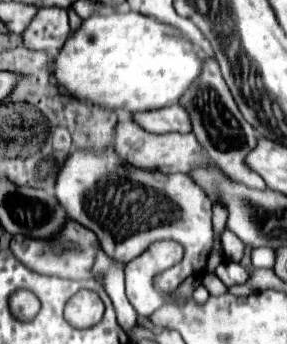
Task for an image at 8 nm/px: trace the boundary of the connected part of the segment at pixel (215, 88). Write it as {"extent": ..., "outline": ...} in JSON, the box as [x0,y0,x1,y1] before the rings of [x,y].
{"extent":[179,60,265,190],"outline":[[[203,60],[201,64],[201,72],[197,76],[197,80],[185,90],[185,94],[179,98],[179,104],[187,110],[191,126],[193,126],[193,134],[199,140],[199,144],[203,146],[205,154],[227,174],[231,176],[231,180],[235,182],[243,182],[245,186],[257,188],[257,190],[265,190],[265,182],[251,170],[247,170],[247,166],[243,166],[243,158],[255,148],[255,130],[245,122],[245,118],[239,114],[239,108],[221,76],[219,64],[215,60]]]}

